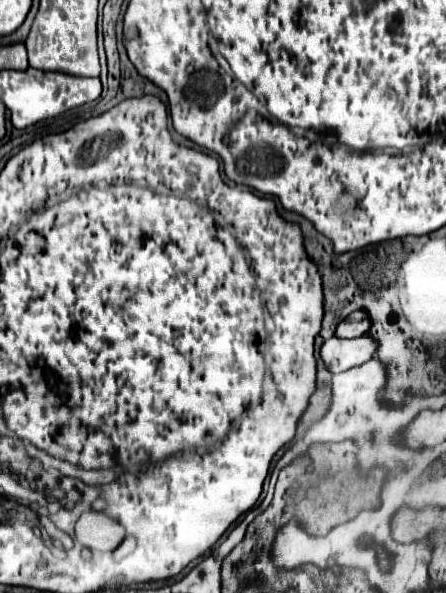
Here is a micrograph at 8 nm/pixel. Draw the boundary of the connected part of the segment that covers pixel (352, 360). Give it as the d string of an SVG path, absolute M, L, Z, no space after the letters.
M368 337L358 339L326 339L320 347L320 359L332 375L344 373L352 367L360 367L372 359L376 341Z

